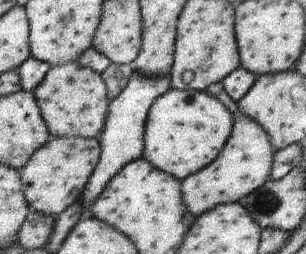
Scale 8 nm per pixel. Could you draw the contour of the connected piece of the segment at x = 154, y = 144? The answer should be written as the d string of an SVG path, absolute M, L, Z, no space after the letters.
M170 89L150 109L146 123L145 159L180 180L210 166L229 142L234 114L207 91Z

